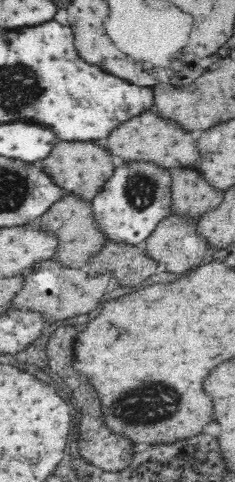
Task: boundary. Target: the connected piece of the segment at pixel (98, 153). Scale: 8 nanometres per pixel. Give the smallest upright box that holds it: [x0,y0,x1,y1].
[41,143,113,201]

